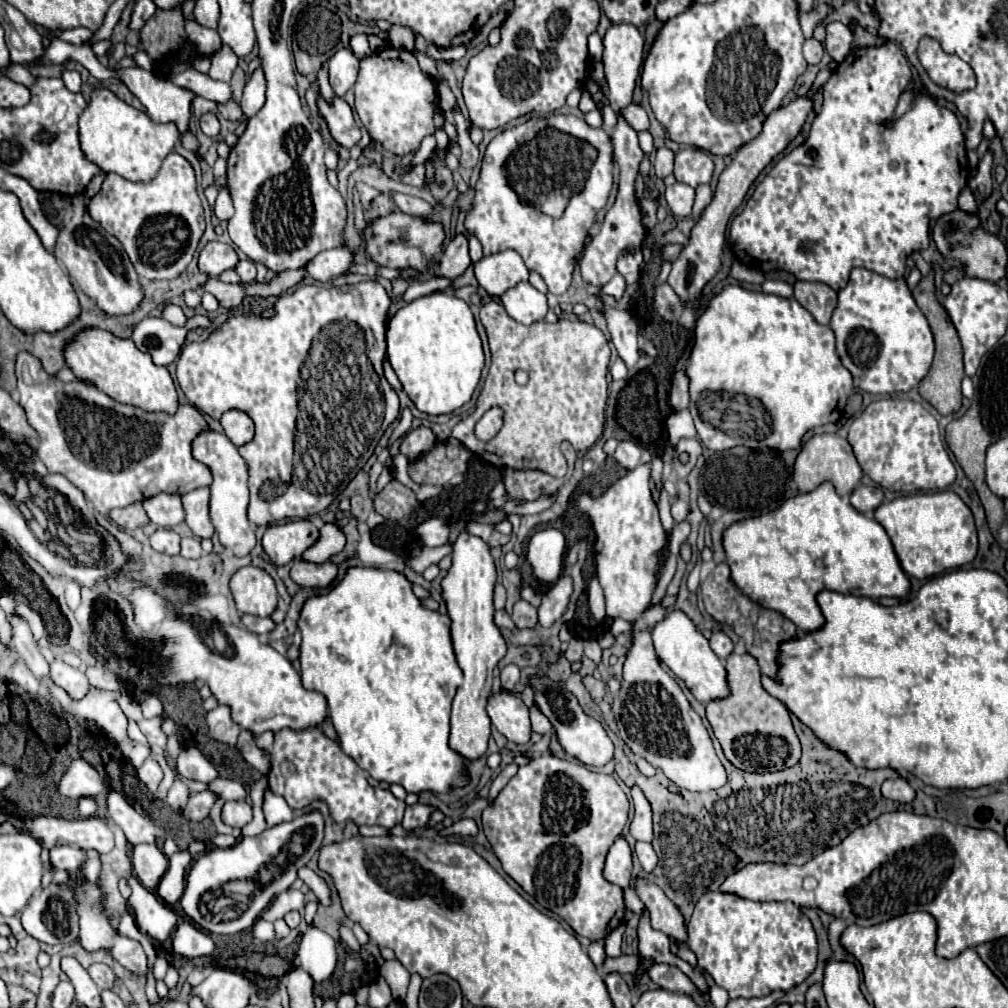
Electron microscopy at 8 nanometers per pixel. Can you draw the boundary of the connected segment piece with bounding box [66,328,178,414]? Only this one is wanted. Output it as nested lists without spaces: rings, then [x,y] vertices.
[[[90,328],[66,348],[66,362],[78,378],[92,382],[116,402],[130,404],[146,412],[174,414],[178,410],[178,394],[170,372],[164,366],[156,366],[150,354],[140,352],[132,340],[118,340],[116,336],[110,336],[110,332]]]

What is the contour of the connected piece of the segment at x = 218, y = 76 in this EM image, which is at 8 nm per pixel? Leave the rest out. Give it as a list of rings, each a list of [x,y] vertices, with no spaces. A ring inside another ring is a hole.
[[[222,46],[218,52],[212,54],[212,66],[210,66],[208,76],[214,80],[228,82],[236,66],[238,66],[238,56],[232,52],[230,46]]]

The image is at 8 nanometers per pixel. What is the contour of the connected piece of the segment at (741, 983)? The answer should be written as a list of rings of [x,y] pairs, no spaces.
[[[706,892],[698,900],[686,928],[686,944],[696,952],[698,966],[706,970],[718,986],[726,988],[730,998],[760,998],[776,990],[788,992],[802,984],[816,968],[818,950],[812,922],[792,902],[752,902],[738,900],[738,896],[726,896],[724,892]]]

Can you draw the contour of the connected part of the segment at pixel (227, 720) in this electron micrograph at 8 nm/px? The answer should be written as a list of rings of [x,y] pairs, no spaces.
[[[218,706],[206,714],[210,736],[218,742],[224,742],[228,746],[234,746],[240,734],[240,726],[232,722],[230,710],[226,706]]]

